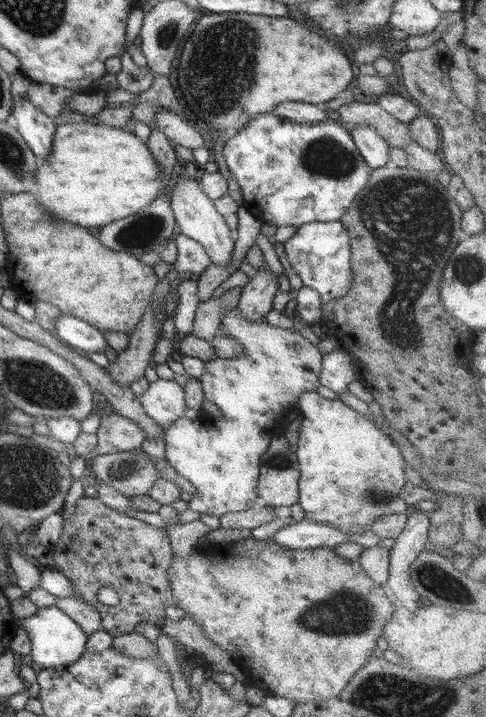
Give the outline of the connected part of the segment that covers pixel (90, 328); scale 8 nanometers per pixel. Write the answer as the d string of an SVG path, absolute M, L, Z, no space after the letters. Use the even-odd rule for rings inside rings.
M62 314L56 320L53 333L73 348L84 352L102 352L108 348L106 337L99 328L75 316Z

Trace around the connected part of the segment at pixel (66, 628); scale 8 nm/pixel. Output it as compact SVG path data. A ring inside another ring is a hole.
M54 606L38 608L38 612L30 618L20 618L20 623L31 641L32 660L45 668L57 667L58 665L74 664L86 651L86 642L89 634L70 618L68 614Z

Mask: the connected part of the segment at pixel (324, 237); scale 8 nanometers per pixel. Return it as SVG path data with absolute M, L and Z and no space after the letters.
M340 221L310 222L297 227L297 232L284 241L284 251L303 285L318 292L321 302L334 302L352 288L350 235Z

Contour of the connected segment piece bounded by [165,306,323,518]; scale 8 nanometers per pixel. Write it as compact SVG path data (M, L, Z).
M228 307L222 315L220 332L238 340L244 346L244 355L233 359L212 359L206 362L205 374L200 380L204 386L203 398L210 400L222 411L222 418L214 418L212 429L207 429L199 421L184 416L174 421L165 432L166 461L174 467L186 481L196 488L190 501L190 509L200 514L220 518L226 512L241 512L257 506L260 499L257 494L260 477L260 462L268 451L273 439L284 436L285 420L295 412L288 404L297 404L302 392L314 392L321 385L322 351L294 328L284 329L269 323L242 319L238 307Z

